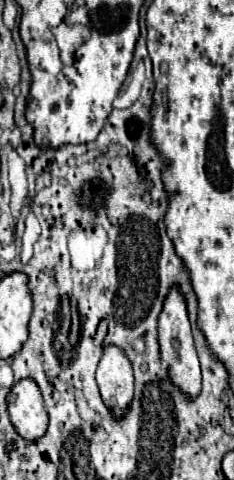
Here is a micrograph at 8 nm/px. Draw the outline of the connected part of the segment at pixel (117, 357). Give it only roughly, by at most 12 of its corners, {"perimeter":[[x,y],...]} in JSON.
{"perimeter":[[106,345],[96,381],[120,413],[134,395],[132,363]]}

